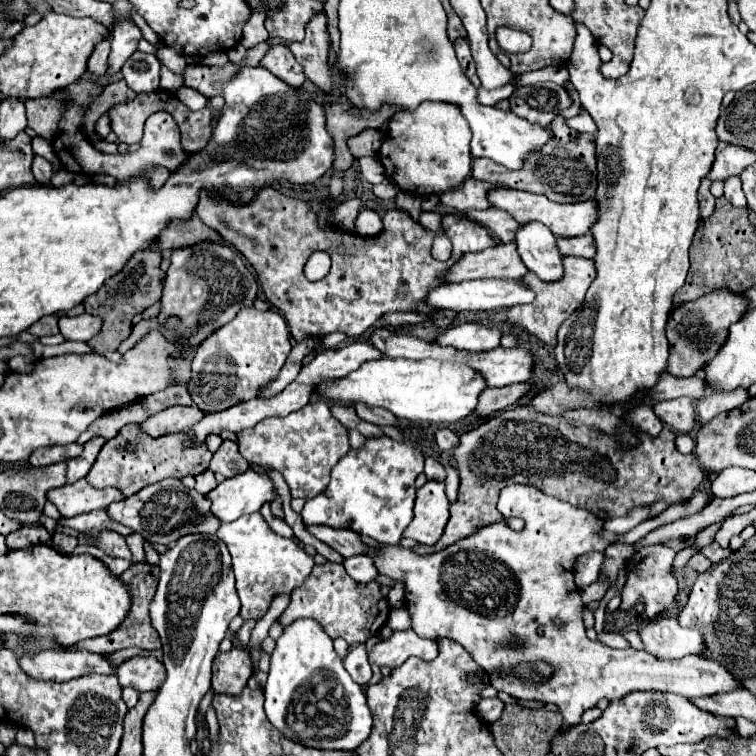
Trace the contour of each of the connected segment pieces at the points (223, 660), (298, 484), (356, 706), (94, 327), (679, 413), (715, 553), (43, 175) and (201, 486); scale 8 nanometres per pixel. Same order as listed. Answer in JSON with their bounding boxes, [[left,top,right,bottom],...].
[[212,647,252,695],[238,399,350,499],[264,619,374,751],[60,315,102,341],[654,397,696,433],[702,541,732,563],[32,155,54,185],[196,469,218,495]]

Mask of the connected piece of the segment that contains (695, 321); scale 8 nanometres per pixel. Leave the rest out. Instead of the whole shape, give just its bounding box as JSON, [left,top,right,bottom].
[666,291,746,377]

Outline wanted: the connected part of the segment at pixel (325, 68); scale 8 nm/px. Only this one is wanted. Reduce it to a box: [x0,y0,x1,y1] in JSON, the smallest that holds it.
[288,13,332,93]

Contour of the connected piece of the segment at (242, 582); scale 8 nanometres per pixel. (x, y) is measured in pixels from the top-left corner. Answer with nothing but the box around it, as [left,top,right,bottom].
[218,513,314,619]

